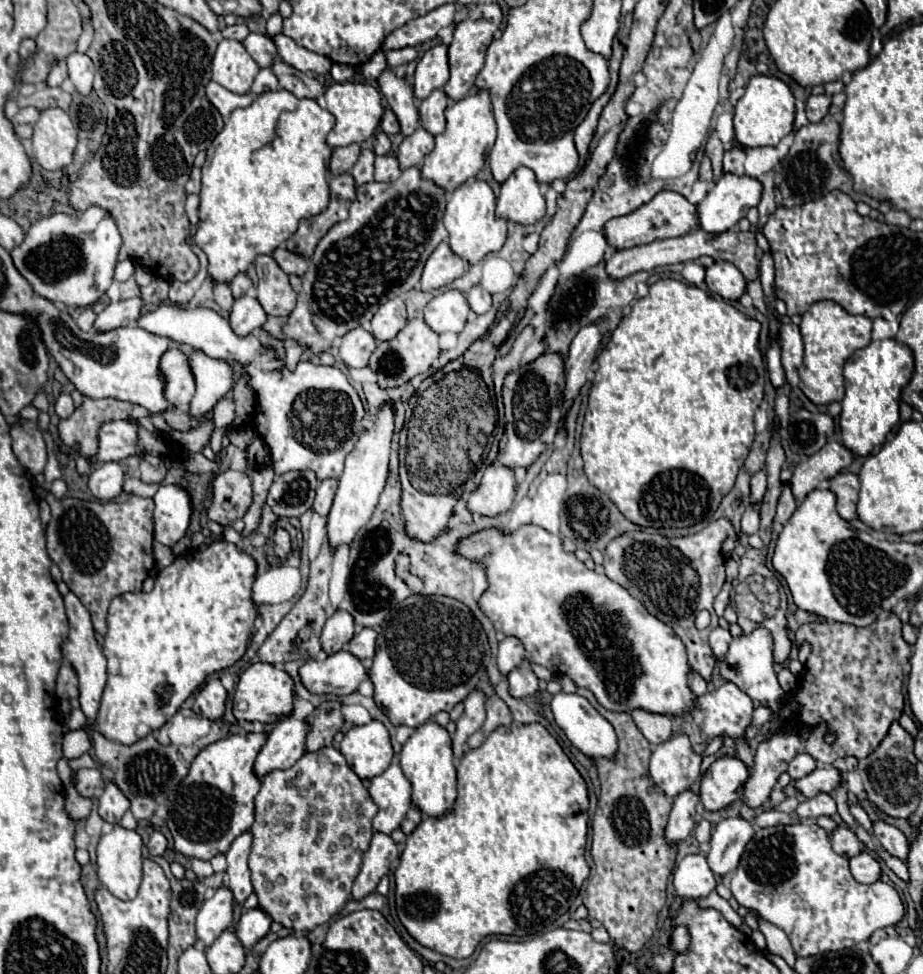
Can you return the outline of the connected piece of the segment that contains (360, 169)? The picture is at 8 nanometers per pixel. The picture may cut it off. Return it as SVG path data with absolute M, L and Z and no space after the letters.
M363 150L357 164L353 166L351 170L351 176L355 180L355 186L361 186L361 184L367 184L373 180L373 160L375 160L375 154L371 150Z

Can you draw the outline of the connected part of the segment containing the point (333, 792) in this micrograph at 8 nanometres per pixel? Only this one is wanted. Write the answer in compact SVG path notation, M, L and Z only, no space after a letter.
M335 746L307 752L295 766L265 774L255 798L255 822L251 826L253 848L249 854L251 880L259 906L275 922L297 934L311 932L315 926L329 922L351 898L353 880L359 874L363 854L373 836L371 820L375 814L377 806L371 802L367 788Z

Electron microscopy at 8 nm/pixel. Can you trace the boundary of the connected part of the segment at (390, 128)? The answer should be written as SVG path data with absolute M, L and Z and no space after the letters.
M385 108L383 112L383 118L381 118L381 130L385 134L399 134L399 122L397 122L397 116L393 114L391 108Z

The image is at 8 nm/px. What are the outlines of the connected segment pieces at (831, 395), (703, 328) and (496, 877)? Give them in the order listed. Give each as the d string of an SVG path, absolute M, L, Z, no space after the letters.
M823 300L823 302L815 302L801 316L799 328L804 344L804 370L800 372L799 388L817 406L841 402L845 394L843 364L857 348L863 348L871 342L871 318L853 316L847 310L843 310L837 302Z
M659 280L649 286L649 294L637 304L631 306L631 312L619 322L615 332L611 334L609 342L597 356L597 370L595 380L589 392L589 404L585 412L585 422L581 430L581 456L583 456L583 470L589 482L603 490L621 510L621 514L639 524L651 528L687 528L697 522L707 520L719 506L721 498L731 492L737 472L743 466L755 436L753 416L763 400L763 384L765 384L765 364L759 352L759 328L761 324L741 314L737 308L727 304L723 298L715 298L705 290L679 282L679 280Z
M523 724L523 726L507 726L507 728L501 726L495 732L491 732L479 748L473 748L467 754L463 754L463 758L457 764L457 782L459 782L459 788L457 788L457 800L453 804L453 810L443 818L425 816L421 824L409 834L405 850L401 854L399 870L395 870L395 884L399 878L399 884L395 890L395 904L397 904L397 916L401 924L421 946L451 958L469 958L485 936L493 936L493 934L535 936L535 934L541 934L547 926L551 926L561 914L569 910L575 896L579 894L583 880L589 876L589 866L585 862L589 798L587 798L585 780L575 770L575 766L561 750L557 740L541 724Z

